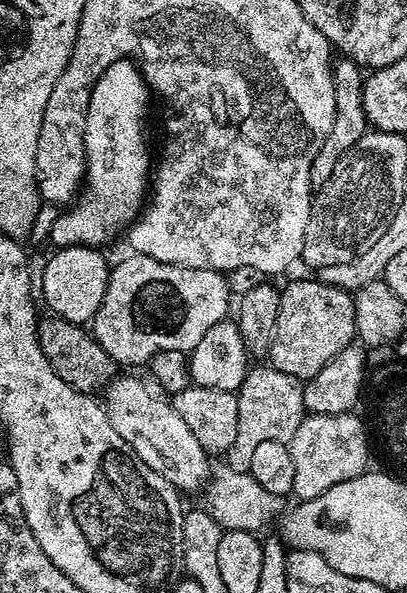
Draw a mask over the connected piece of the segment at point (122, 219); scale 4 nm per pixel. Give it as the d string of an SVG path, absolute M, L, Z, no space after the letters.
M120 58L114 64L110 64L110 68L106 68L106 72L102 72L102 76L98 76L98 80L92 85L90 92L90 104L86 108L86 124L84 125L84 180L80 187L78 197L52 222L52 238L56 241L57 247L62 246L90 246L93 248L103 247L103 242L108 242L116 233L123 231L132 225L137 218L140 217L141 210L146 205L146 195L150 190L150 171L154 166L154 158L148 155L148 142L144 139L144 117L148 114L148 98L150 99L150 91L148 83L144 80L141 67L133 62L130 58Z

